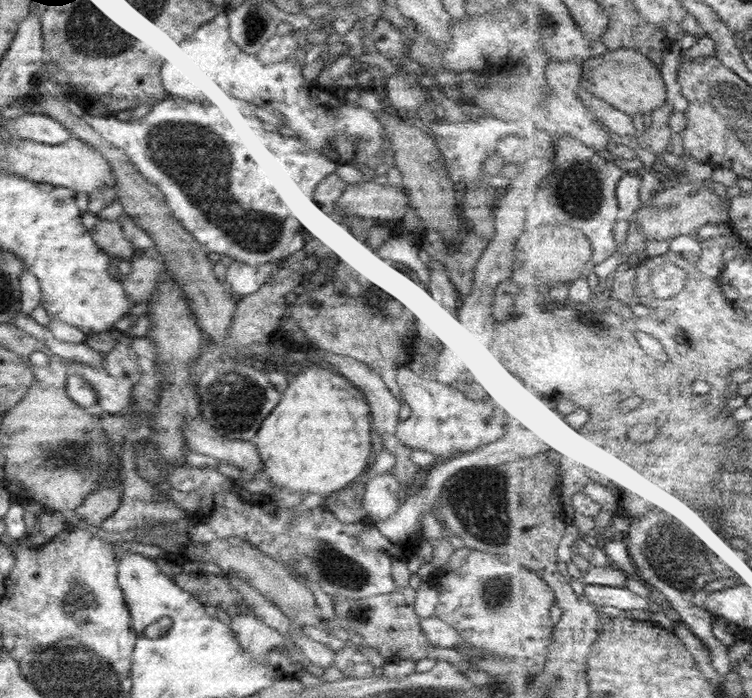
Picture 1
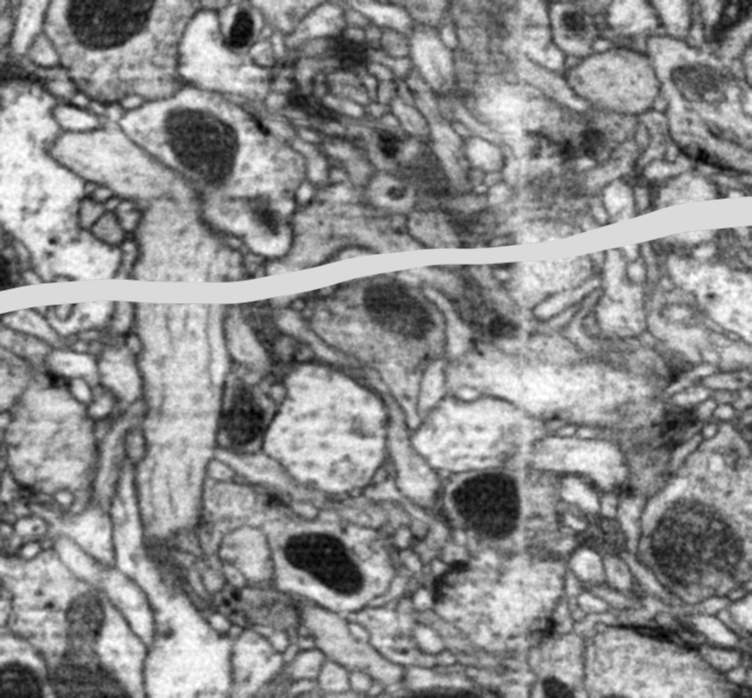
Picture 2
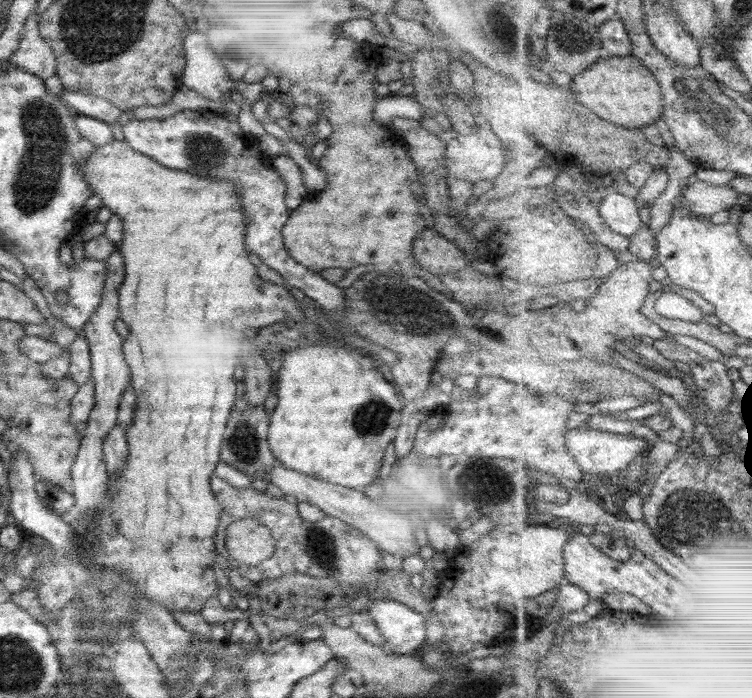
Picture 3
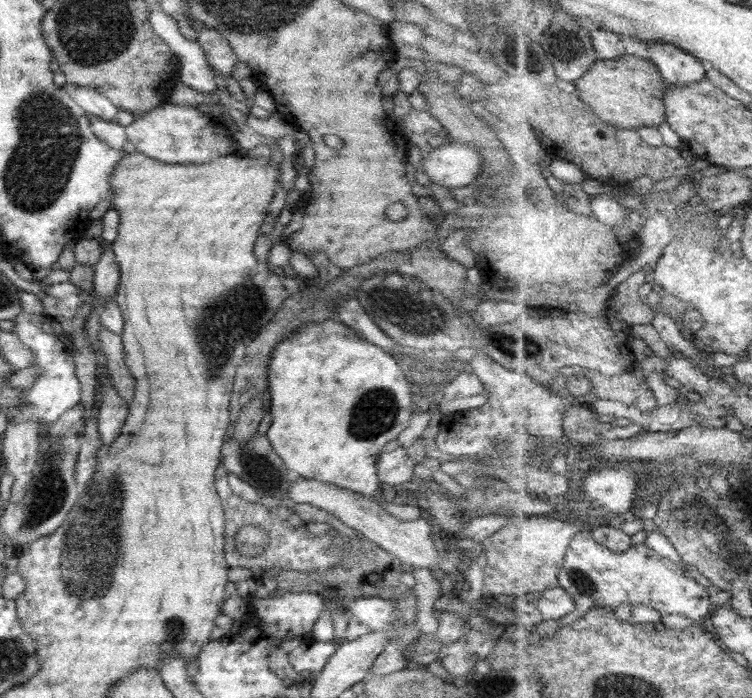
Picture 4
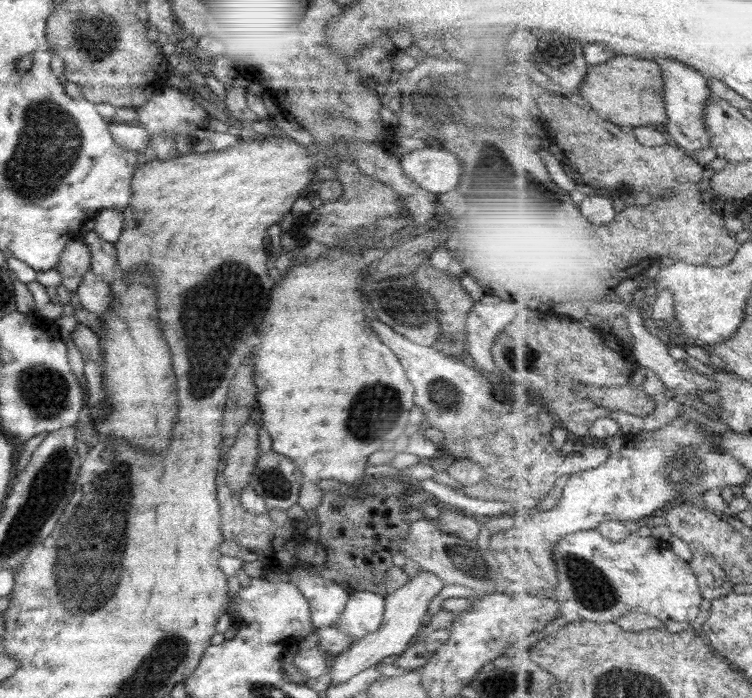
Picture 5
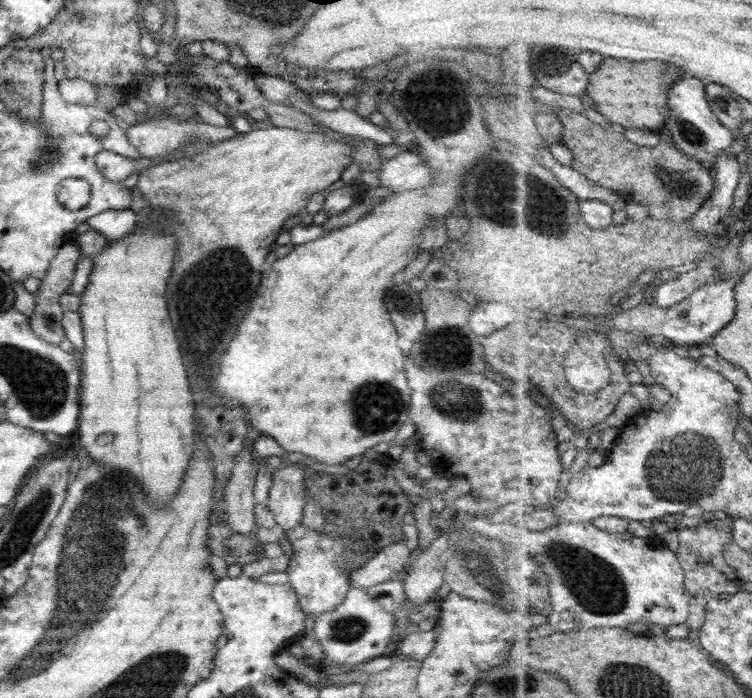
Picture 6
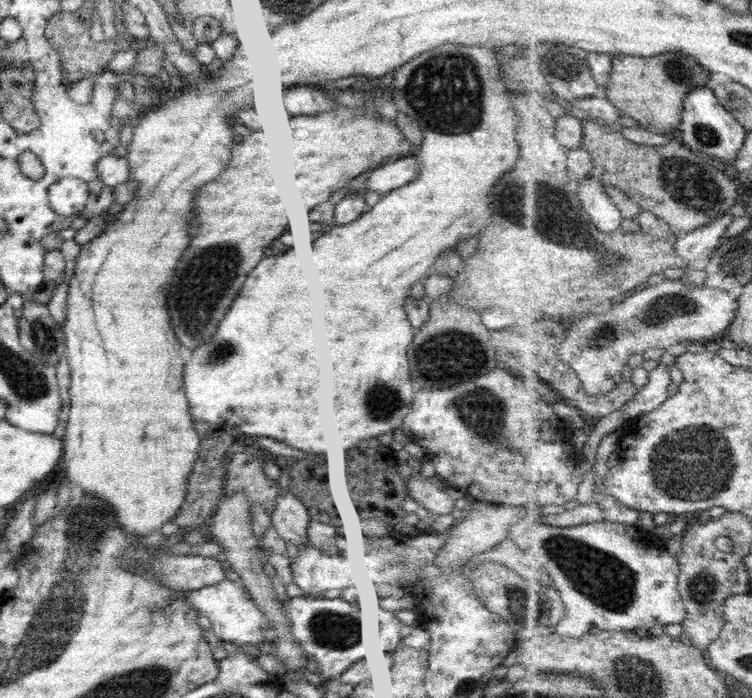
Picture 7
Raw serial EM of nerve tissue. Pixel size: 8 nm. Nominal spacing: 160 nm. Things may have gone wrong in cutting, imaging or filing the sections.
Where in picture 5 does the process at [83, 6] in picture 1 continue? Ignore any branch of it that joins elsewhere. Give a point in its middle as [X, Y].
[96, 29]

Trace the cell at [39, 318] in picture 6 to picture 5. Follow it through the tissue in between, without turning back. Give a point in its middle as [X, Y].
[74, 261]

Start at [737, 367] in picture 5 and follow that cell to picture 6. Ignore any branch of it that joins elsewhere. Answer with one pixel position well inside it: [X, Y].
[749, 341]

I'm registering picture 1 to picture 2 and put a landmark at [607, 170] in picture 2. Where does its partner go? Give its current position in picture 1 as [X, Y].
[617, 170]

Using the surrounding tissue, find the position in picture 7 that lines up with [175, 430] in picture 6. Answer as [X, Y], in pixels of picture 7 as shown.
[166, 432]

